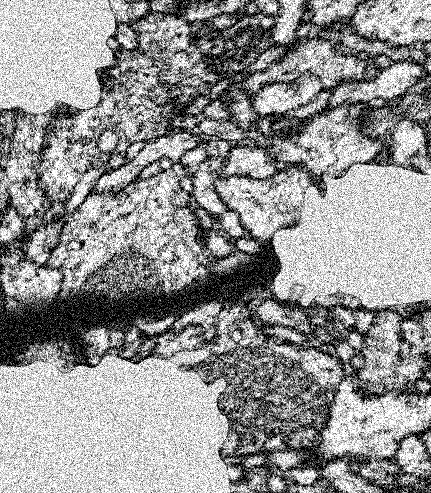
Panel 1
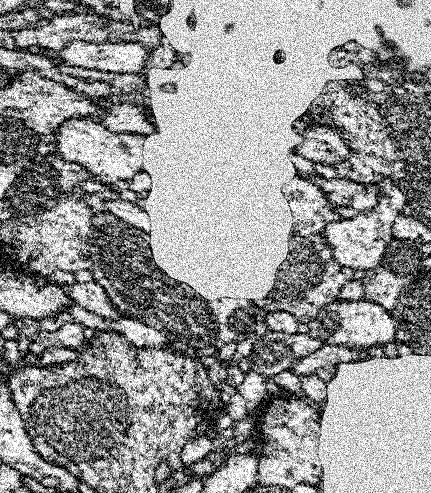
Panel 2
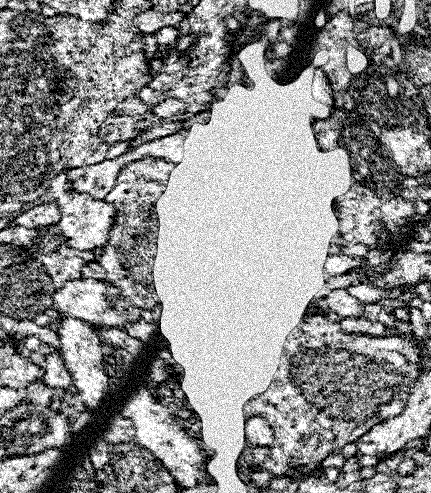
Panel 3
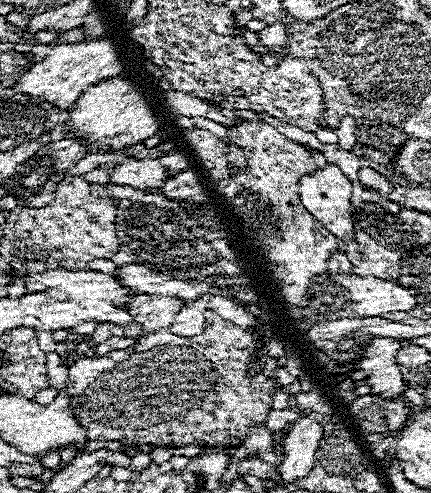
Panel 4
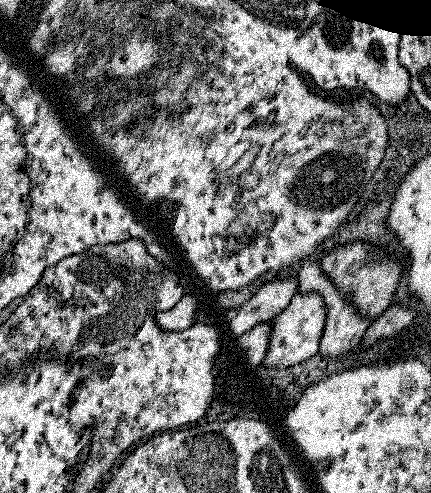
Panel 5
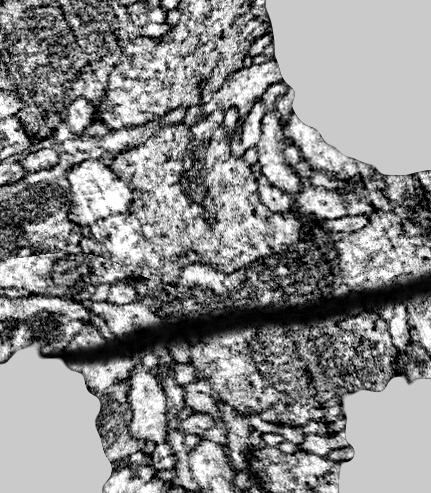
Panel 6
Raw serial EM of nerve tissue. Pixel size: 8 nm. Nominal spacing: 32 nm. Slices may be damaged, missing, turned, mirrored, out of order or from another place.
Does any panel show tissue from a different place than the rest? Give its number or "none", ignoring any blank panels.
5

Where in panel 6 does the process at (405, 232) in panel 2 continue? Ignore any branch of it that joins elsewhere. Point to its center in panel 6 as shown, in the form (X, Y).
(45, 159)

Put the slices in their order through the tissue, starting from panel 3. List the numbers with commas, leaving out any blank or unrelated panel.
3, 2, 1, 4, 6

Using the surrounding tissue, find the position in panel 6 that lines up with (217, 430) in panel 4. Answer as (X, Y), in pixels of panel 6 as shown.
(239, 399)

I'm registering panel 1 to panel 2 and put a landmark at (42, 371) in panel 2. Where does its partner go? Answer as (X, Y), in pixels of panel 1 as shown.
(300, 352)

